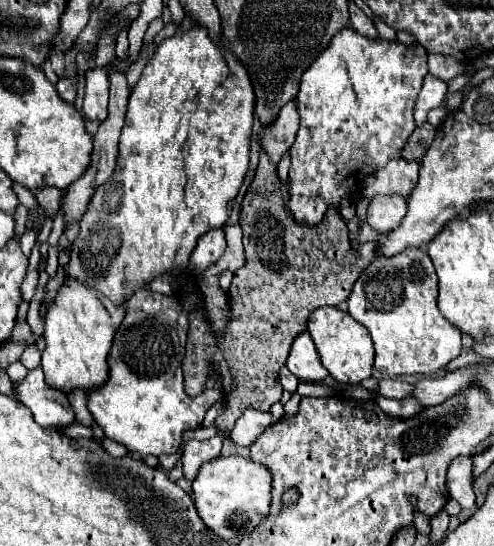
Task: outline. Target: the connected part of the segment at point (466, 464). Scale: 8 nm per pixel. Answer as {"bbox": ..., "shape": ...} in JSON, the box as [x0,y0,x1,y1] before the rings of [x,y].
{"bbox":[446,456,476,510],"shape":[[[458,456],[448,466],[446,474],[446,488],[450,496],[460,504],[462,510],[476,509],[476,496],[472,486],[472,460],[470,456]]]}

